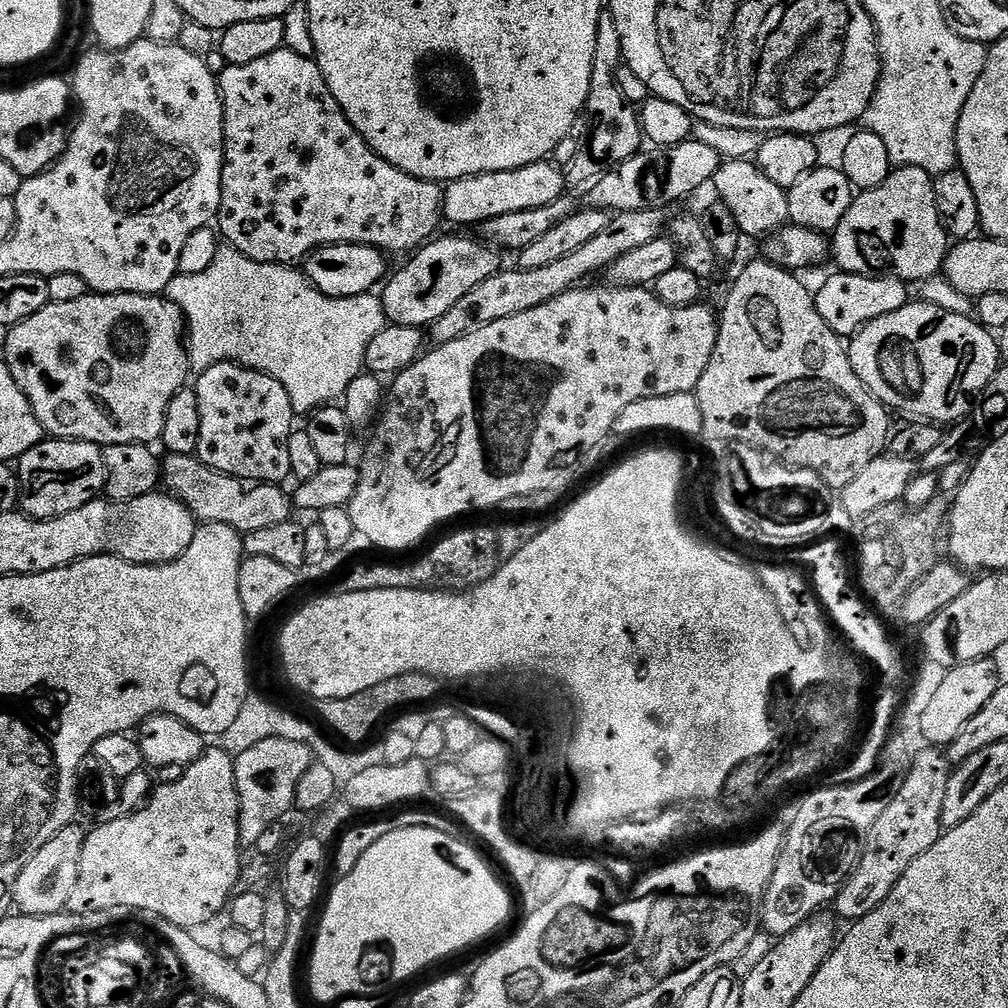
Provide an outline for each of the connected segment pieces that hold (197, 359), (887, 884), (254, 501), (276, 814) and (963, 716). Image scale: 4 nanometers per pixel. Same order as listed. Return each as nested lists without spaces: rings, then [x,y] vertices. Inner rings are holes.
[[[252,262],[240,263],[244,264],[232,264],[229,268],[213,266],[210,270],[202,270],[202,274],[177,274],[170,282],[166,296],[178,309],[186,325],[186,347],[191,371],[199,374],[210,370],[210,366],[241,364],[244,368],[252,368],[255,372],[278,380],[285,375],[284,344],[288,344],[286,394],[290,394],[293,413],[311,414],[317,408],[339,401],[350,384],[365,371],[364,359],[368,347],[386,327],[383,299],[376,294],[328,297],[309,283],[305,273],[295,267],[273,264],[265,270]]]
[[[928,751],[932,752],[915,753],[906,782],[902,790],[898,790],[898,798],[894,798],[890,806],[882,810],[878,822],[874,822],[874,830],[870,830],[860,865],[836,896],[834,909],[847,922],[873,915],[891,897],[894,886],[908,874],[909,868],[940,843],[942,802],[946,802],[948,779],[954,768],[943,751]]]
[[[165,455],[162,460],[162,484],[176,499],[181,500],[197,521],[205,524],[225,524],[241,534],[266,530],[268,526],[287,524],[293,519],[294,500],[274,484],[258,484],[236,480],[213,468],[207,468],[192,456]]]
[[[274,736],[257,739],[252,743],[249,749],[242,749],[239,751],[238,755],[234,760],[234,778],[236,779],[236,789],[238,790],[238,798],[240,799],[240,843],[245,849],[252,850],[255,849],[258,838],[262,838],[262,834],[266,834],[266,830],[277,827],[281,823],[280,819],[287,814],[288,811],[293,811],[294,805],[296,803],[296,791],[298,790],[298,778],[302,778],[302,774],[306,774],[306,770],[310,770],[310,766],[314,762],[314,756],[310,749],[304,745],[305,741],[303,739],[298,739],[296,741],[290,741],[286,738]]]
[[[991,659],[975,660],[969,664],[963,664],[957,668],[948,669],[945,681],[938,689],[938,694],[934,697],[934,702],[929,703],[927,711],[923,712],[922,730],[919,735],[929,740],[932,746],[947,746],[958,738],[962,726],[994,698],[996,691],[1000,689],[1002,677],[996,673],[996,668],[992,665]]]

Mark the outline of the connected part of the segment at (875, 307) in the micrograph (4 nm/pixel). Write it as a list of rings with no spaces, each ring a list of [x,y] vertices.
[[[837,271],[820,289],[815,289],[818,314],[830,326],[830,330],[837,332],[841,338],[851,338],[878,318],[886,314],[894,314],[910,303],[908,296],[909,285],[903,280],[896,280],[893,276],[859,276],[849,272]]]

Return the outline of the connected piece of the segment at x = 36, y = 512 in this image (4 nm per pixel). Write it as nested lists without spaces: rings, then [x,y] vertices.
[[[41,440],[38,446],[20,457],[18,475],[19,507],[33,520],[57,520],[59,516],[82,510],[82,506],[97,499],[105,491],[108,483],[104,448],[81,440]]]

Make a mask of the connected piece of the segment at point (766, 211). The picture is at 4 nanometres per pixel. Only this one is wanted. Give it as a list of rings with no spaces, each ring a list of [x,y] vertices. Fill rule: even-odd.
[[[729,159],[721,163],[710,184],[720,195],[717,196],[719,203],[725,204],[730,214],[734,214],[745,237],[767,238],[789,223],[787,191],[778,186],[778,182],[770,182],[770,178],[766,178],[764,171],[751,159]]]

